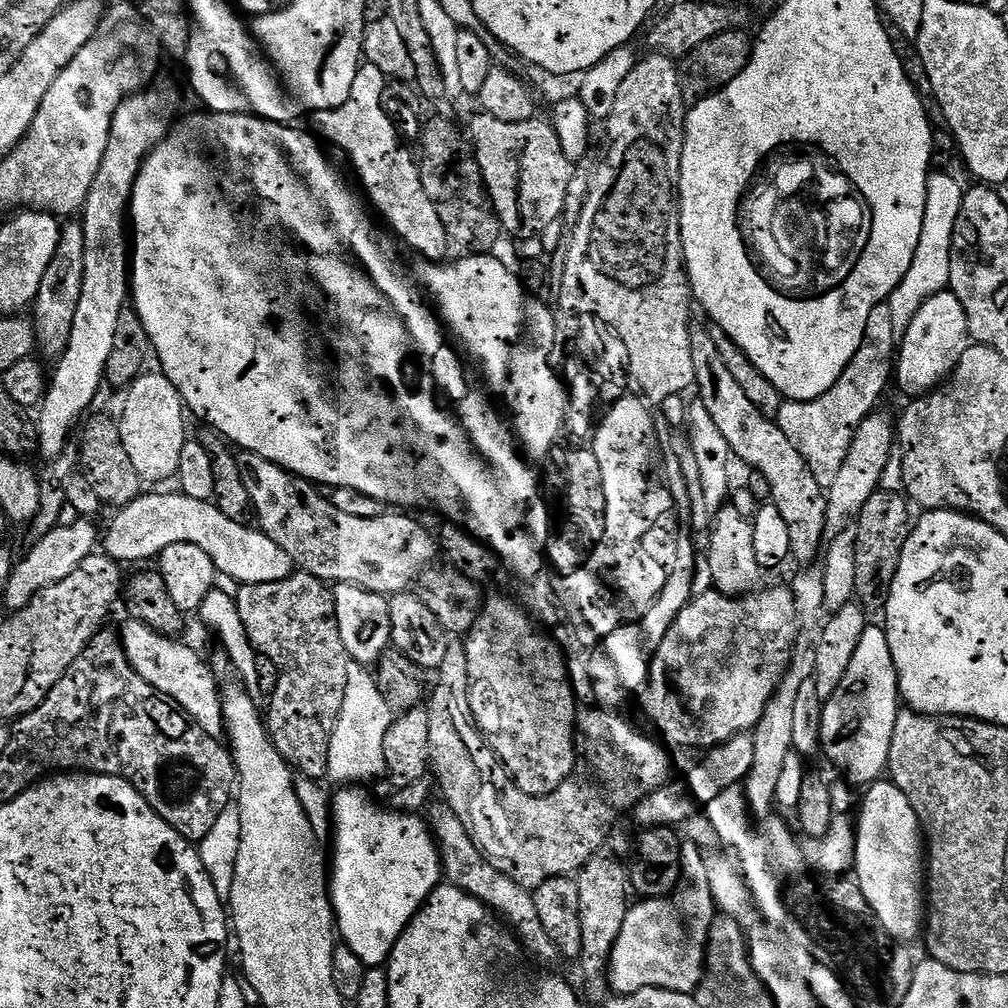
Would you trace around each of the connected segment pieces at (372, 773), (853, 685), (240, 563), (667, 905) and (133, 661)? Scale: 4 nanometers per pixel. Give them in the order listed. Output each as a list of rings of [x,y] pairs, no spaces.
[[[355,662],[348,665],[348,681],[346,682],[346,698],[342,698],[342,714],[338,714],[338,726],[332,735],[330,742],[330,754],[328,755],[327,779],[333,780],[336,786],[356,786],[360,780],[372,780],[375,776],[384,776],[384,755],[382,754],[382,742],[386,742],[386,730],[390,730],[394,715],[386,701],[379,693],[376,685],[376,677],[367,667]]]
[[[870,626],[862,634],[858,650],[854,650],[854,659],[842,686],[825,707],[820,731],[823,755],[828,755],[833,766],[844,771],[844,780],[856,786],[875,784],[885,775],[890,742],[901,711],[900,683],[894,658],[890,654],[888,633],[883,627]]]
[[[173,490],[163,496],[160,492],[141,494],[134,502],[115,513],[108,533],[103,533],[102,548],[111,560],[121,565],[136,564],[139,560],[155,561],[166,546],[193,544],[206,550],[221,577],[229,576],[237,585],[278,582],[291,576],[294,565],[289,556],[264,532],[255,527],[244,528],[239,520],[226,518],[212,500],[199,500]]]
[[[681,843],[680,883],[673,892],[661,900],[644,898],[636,903],[629,907],[608,959],[609,989],[617,996],[629,996],[647,988],[695,993],[704,977],[708,935],[718,915],[710,890],[710,874],[698,845]]]
[[[134,619],[127,621],[124,632],[119,633],[120,641],[123,644],[125,656],[128,659],[129,666],[143,678],[155,692],[163,694],[167,700],[172,700],[178,705],[180,711],[195,722],[203,732],[217,738],[225,735],[226,725],[224,723],[224,701],[222,699],[221,685],[216,685],[216,676],[208,669],[208,664],[192,648],[187,648],[184,644],[179,644],[179,639],[171,636],[163,636],[154,630],[150,630],[148,624],[143,624]]]

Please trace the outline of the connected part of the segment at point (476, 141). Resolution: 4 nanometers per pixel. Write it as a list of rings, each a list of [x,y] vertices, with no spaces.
[[[489,112],[477,113],[466,132],[501,229],[516,236],[517,241],[543,237],[543,232],[564,216],[564,203],[574,175],[573,161],[562,154],[556,132],[547,119],[498,122]]]

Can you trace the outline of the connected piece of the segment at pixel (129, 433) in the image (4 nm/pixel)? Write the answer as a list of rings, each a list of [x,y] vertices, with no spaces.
[[[141,374],[135,382],[127,385],[128,401],[124,404],[124,413],[118,416],[122,446],[128,448],[130,462],[136,464],[141,481],[171,481],[176,475],[176,463],[182,456],[182,446],[186,439],[186,409],[175,386],[168,383],[163,374],[148,375]]]

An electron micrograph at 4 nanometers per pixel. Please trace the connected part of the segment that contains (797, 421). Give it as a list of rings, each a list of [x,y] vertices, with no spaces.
[[[882,303],[874,306],[870,319],[866,321],[866,334],[858,354],[850,362],[850,366],[842,374],[830,392],[822,394],[817,400],[790,400],[781,403],[779,412],[774,419],[776,424],[790,438],[794,450],[802,454],[806,466],[810,466],[810,474],[818,478],[818,482],[825,490],[838,478],[838,470],[842,470],[842,462],[846,462],[846,454],[852,445],[854,434],[860,428],[860,423],[867,420],[868,417],[877,409],[876,404],[879,402],[882,394],[885,392],[889,382],[891,385],[894,376],[894,357],[898,352],[898,333],[894,330],[894,314],[890,314],[888,303]]]

